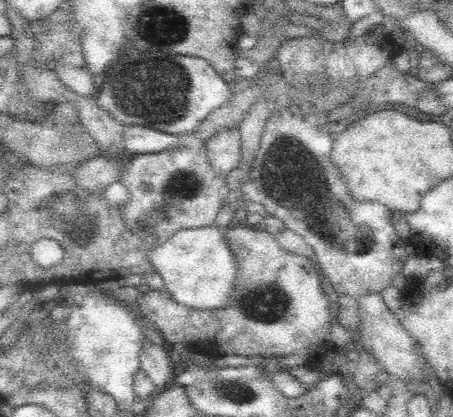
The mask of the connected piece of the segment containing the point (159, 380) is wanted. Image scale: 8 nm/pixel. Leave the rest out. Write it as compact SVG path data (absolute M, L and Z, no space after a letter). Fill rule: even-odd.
M147 338L141 342L141 370L153 382L155 390L161 392L173 384L173 362L171 354L163 352L161 346L151 344Z

